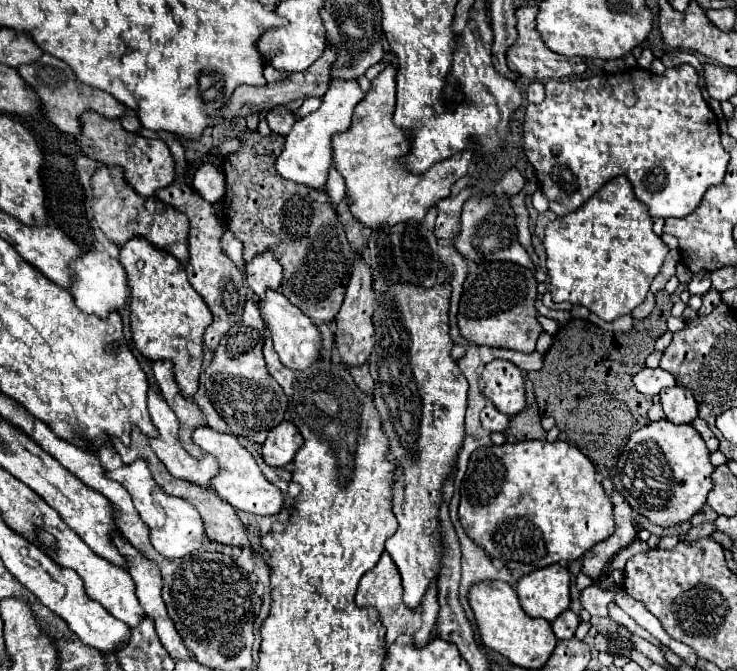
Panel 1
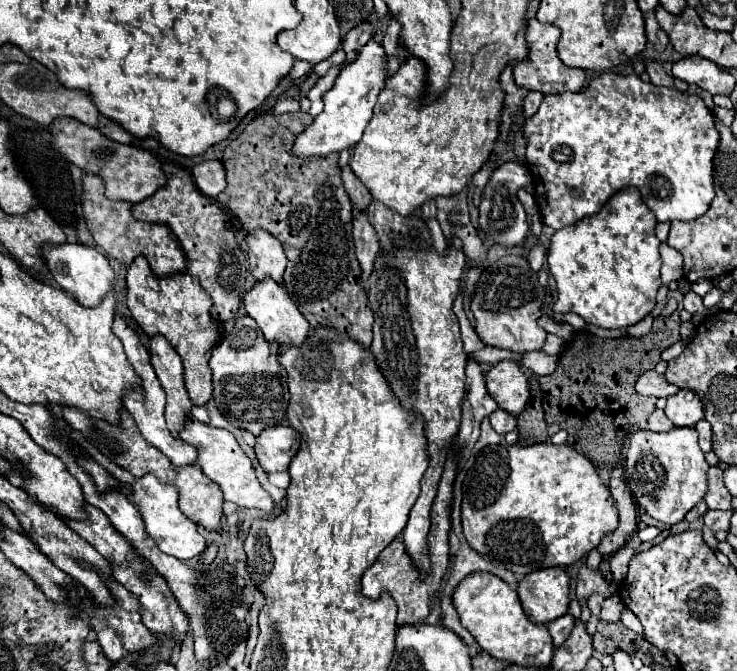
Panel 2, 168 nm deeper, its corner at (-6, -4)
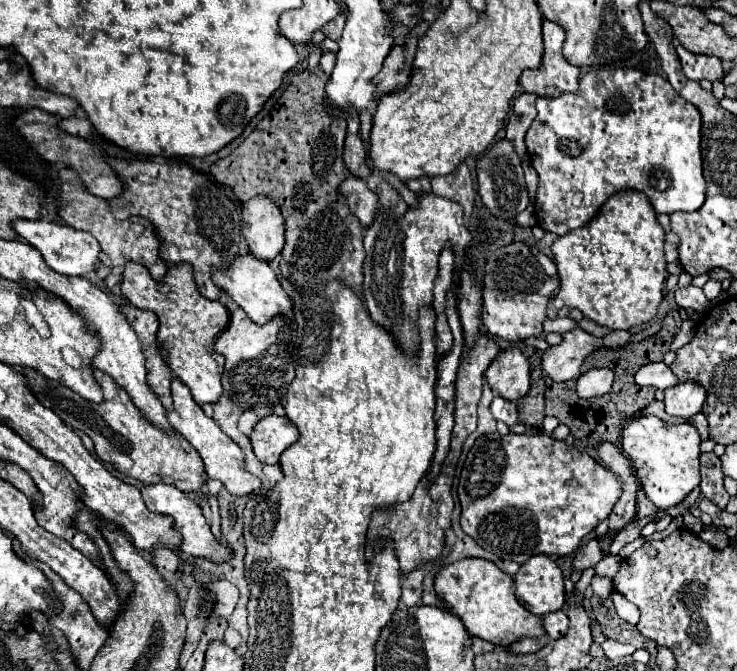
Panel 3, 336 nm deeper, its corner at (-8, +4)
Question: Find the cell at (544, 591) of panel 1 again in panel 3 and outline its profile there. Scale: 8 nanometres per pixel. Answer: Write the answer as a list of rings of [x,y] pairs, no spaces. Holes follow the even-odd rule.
[[[530,557],[514,577],[516,599],[534,615],[558,611],[566,603],[564,575],[554,559]]]

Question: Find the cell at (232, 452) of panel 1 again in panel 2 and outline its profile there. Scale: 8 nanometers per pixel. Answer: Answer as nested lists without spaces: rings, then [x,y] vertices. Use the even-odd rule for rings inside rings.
[[[188,415],[188,421],[184,423],[184,429],[178,435],[180,435],[182,441],[186,441],[186,443],[190,443],[190,445],[194,445],[198,449],[198,465],[202,467],[202,471],[214,483],[218,483],[218,487],[222,489],[226,501],[232,501],[232,503],[236,503],[240,507],[256,507],[256,509],[262,509],[262,511],[272,511],[274,509],[272,497],[258,483],[248,455],[240,449],[240,445],[236,443],[236,439],[234,439],[234,435],[230,431],[210,427],[206,423],[196,421],[192,415]]]

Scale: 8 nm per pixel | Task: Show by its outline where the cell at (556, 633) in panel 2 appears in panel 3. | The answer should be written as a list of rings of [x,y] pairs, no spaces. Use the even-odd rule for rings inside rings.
[[[564,611],[548,613],[542,619],[544,619],[544,629],[546,629],[550,639],[558,639],[558,637],[566,635],[566,631],[568,631],[568,615]]]

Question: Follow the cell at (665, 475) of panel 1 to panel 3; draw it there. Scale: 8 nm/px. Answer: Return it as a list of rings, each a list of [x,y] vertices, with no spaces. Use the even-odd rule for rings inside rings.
[[[636,415],[622,427],[622,451],[628,455],[632,469],[658,509],[670,509],[700,485],[700,435],[692,423],[668,425],[654,415]]]

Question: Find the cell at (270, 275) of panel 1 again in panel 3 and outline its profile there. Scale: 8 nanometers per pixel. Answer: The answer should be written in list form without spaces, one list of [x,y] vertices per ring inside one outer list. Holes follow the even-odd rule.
[[[254,197],[242,207],[242,235],[250,253],[260,261],[272,261],[284,247],[284,219],[268,197]]]

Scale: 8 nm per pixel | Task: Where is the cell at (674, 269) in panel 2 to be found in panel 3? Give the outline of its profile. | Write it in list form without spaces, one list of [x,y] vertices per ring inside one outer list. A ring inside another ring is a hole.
[[[666,233],[666,243],[664,243],[664,253],[666,261],[678,261],[678,237],[674,233]]]

